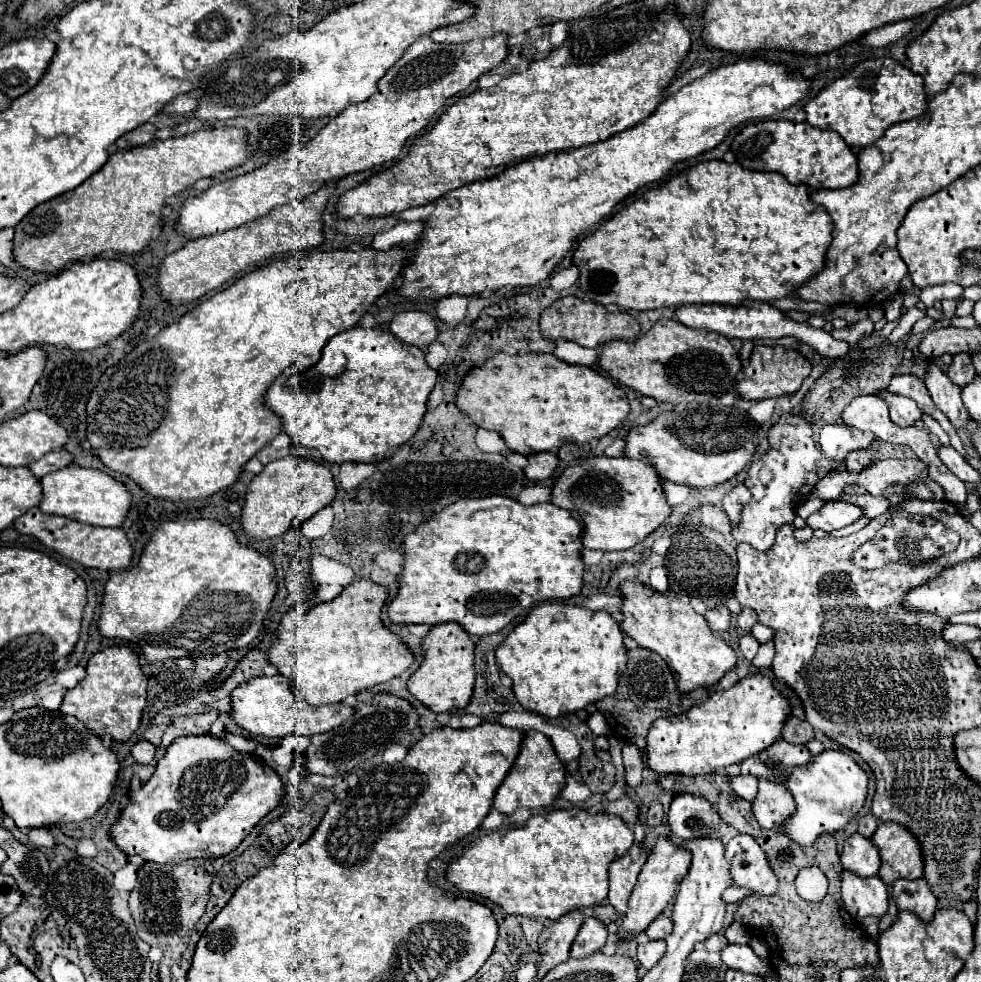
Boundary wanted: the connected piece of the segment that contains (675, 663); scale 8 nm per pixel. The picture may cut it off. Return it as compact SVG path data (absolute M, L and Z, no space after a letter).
M622 581L622 631L630 635L640 647L648 647L656 651L672 669L676 677L676 685L680 691L694 691L698 687L716 685L728 669L736 665L736 653L726 641L714 633L706 619L696 613L690 603L680 601L674 593L660 593L648 585L638 581Z

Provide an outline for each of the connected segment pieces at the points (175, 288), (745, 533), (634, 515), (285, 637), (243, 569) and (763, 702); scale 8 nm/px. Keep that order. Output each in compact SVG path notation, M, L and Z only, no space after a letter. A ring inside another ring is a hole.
M334 183L322 187L320 191L306 197L306 201L292 201L282 207L272 209L266 217L260 217L256 223L242 225L240 229L224 231L220 235L202 237L196 241L188 241L182 249L168 255L158 267L156 285L160 295L172 307L190 303L194 299L204 297L206 293L222 287L226 281L236 277L238 273L260 265L262 261L270 261L274 255L284 255L288 251L302 251L310 247L318 247L324 241L320 213L330 197Z
M800 409L798 413L790 411L780 415L780 421L768 429L768 443L770 451L750 465L744 479L744 485L752 493L752 499L748 505L744 505L740 521L732 523L732 537L738 543L748 543L758 551L766 551L774 545L776 531L782 525L794 521L796 509L804 501L808 491L814 489L818 479L826 477L826 473L832 471L830 459L826 459L826 455L814 443L812 423L804 419L804 413Z
M590 457L578 465L566 467L552 487L550 503L576 511L584 523L582 545L598 551L630 549L644 541L670 515L660 477L656 477L652 465L624 457Z
M358 579L328 603L310 607L292 621L292 609L280 621L268 649L268 663L288 677L294 693L308 705L340 703L342 699L386 683L404 673L414 657L404 641L384 629L380 611L386 589L374 581Z
M214 519L166 521L152 533L136 567L110 575L104 587L98 631L104 637L126 641L138 655L142 651L146 663L178 657L208 657L240 649L260 635L264 615L276 595L274 575L272 561L238 543L226 525Z
M756 673L730 689L714 691L704 703L678 717L656 719L646 735L644 763L656 775L708 775L772 745L780 739L788 715L788 701L772 687L768 677Z

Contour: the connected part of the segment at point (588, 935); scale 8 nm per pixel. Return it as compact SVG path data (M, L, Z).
M586 917L586 921L582 923L582 927L580 927L580 931L572 943L570 955L572 957L594 955L596 951L600 951L604 947L606 937L608 937L606 925L596 917Z

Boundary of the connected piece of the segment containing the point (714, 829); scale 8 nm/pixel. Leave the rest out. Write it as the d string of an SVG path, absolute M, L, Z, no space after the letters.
M676 795L668 807L668 825L674 837L684 841L718 833L720 817L704 797Z

